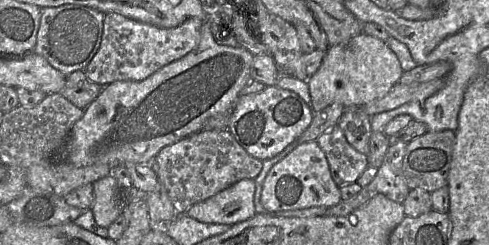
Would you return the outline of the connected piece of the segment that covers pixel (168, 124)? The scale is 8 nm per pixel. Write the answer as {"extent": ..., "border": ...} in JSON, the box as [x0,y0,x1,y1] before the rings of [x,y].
{"extent":[61,21,254,168],"border":[[[209,21],[203,22],[201,28],[201,38],[197,47],[191,52],[187,53],[182,58],[173,61],[162,68],[158,69],[148,77],[140,81],[115,81],[102,87],[98,96],[84,109],[83,116],[73,125],[72,130],[68,136],[64,149],[61,153],[66,161],[78,167],[86,167],[95,164],[106,164],[111,168],[117,165],[123,165],[127,162],[132,163],[149,163],[153,161],[158,152],[165,146],[178,142],[179,140],[204,130],[204,124],[215,116],[223,113],[231,112],[241,90],[249,83],[251,78],[250,71],[253,63],[254,55],[244,47],[232,47],[228,45],[219,44],[211,31],[211,24]]]}

